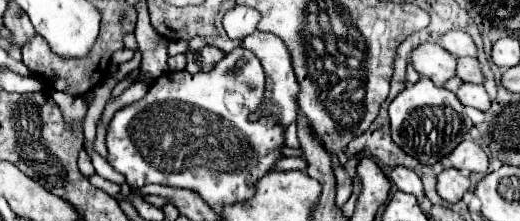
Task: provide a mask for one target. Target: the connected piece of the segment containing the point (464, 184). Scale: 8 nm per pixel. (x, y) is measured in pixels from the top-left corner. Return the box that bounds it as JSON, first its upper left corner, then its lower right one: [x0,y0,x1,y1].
[437,168,469,202]

